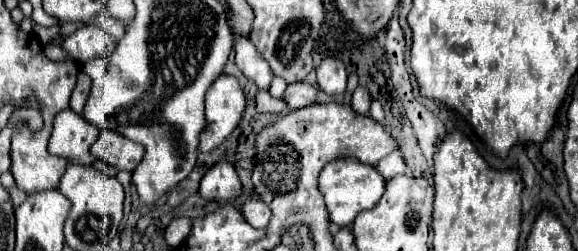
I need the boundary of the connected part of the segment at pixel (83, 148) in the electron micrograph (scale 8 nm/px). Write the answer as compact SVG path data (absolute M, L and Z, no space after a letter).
M64 110L54 120L54 128L48 140L48 152L66 160L92 164L96 158L92 156L90 146L96 142L98 134L100 130L94 124L88 124L72 110Z

